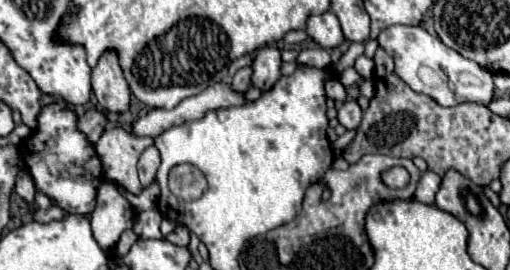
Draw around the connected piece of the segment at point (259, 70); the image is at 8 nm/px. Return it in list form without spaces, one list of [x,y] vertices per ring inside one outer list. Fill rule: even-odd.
[[[264,46],[264,48],[256,50],[254,74],[252,74],[254,86],[260,90],[270,90],[272,84],[276,84],[276,80],[280,80],[280,76],[282,76],[280,68],[282,68],[280,48]]]

